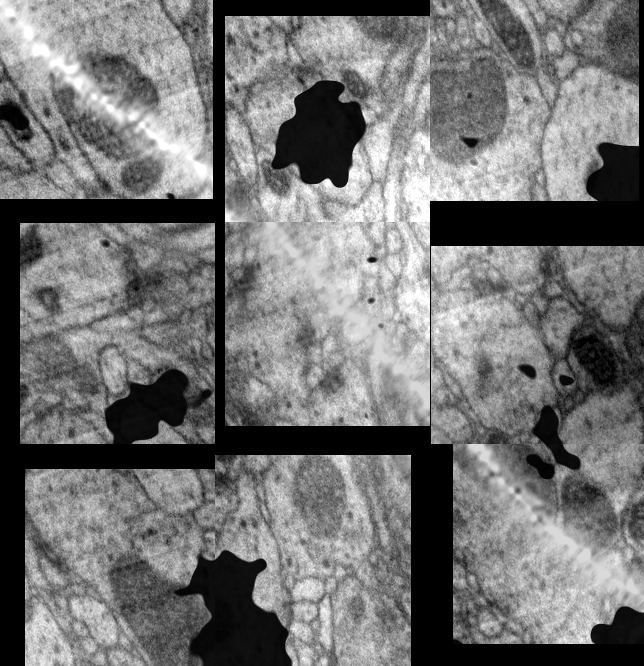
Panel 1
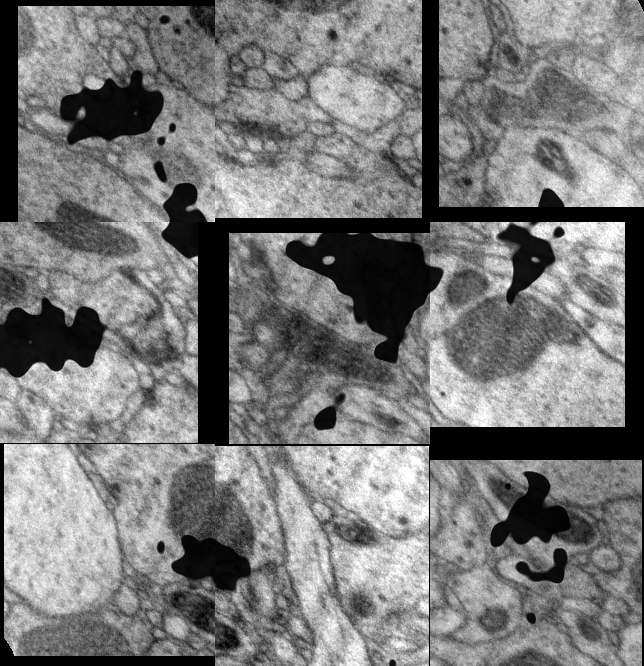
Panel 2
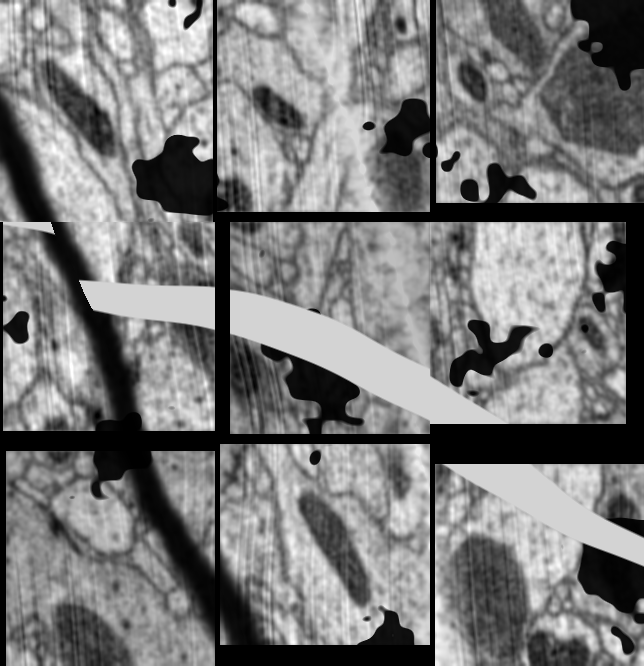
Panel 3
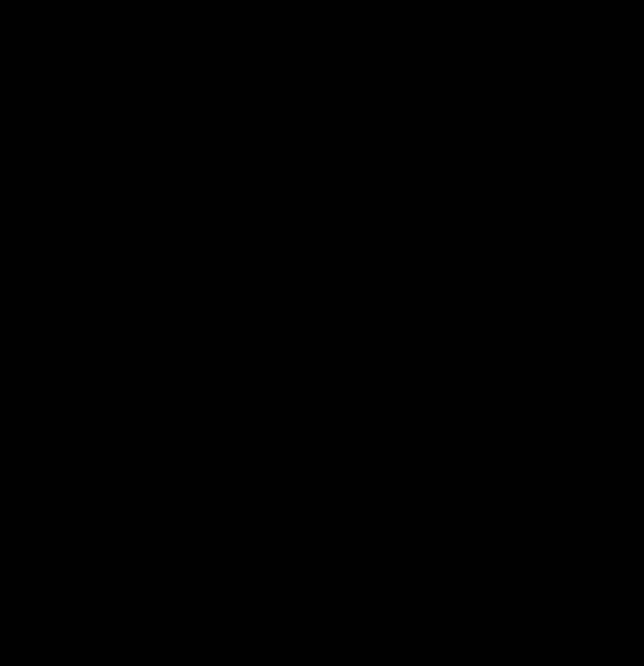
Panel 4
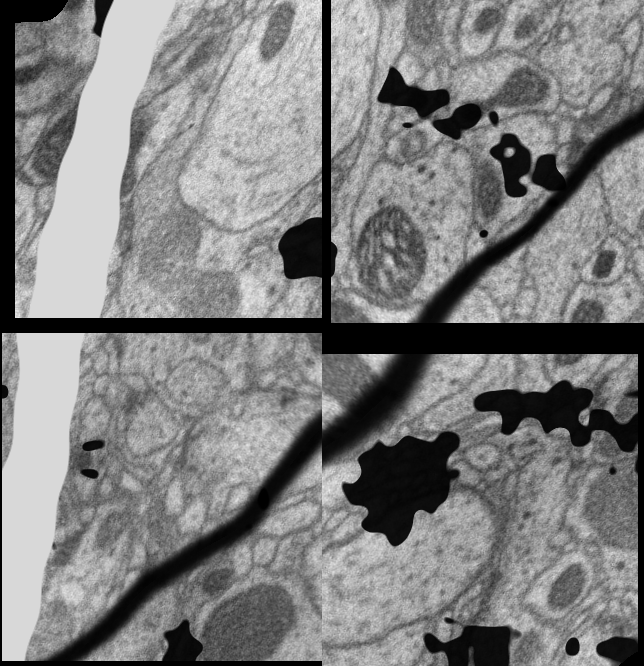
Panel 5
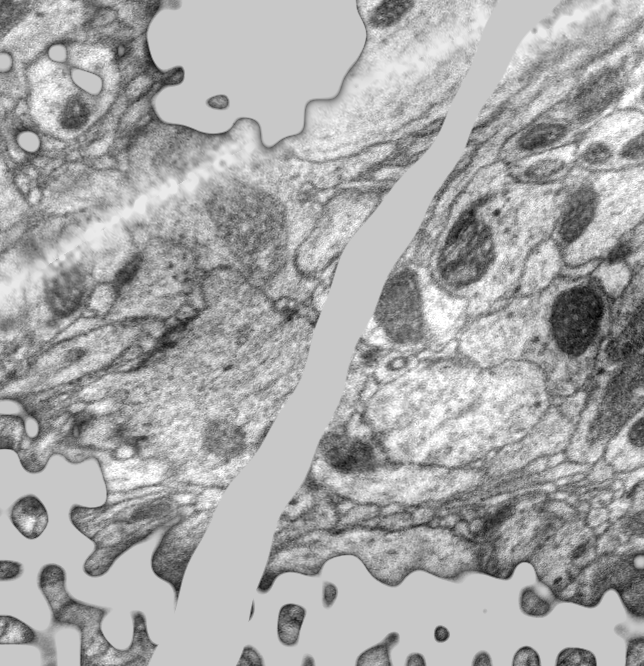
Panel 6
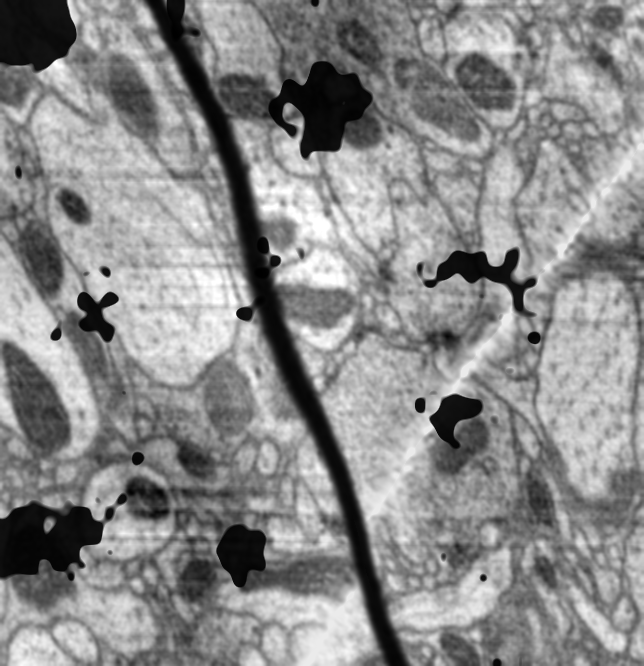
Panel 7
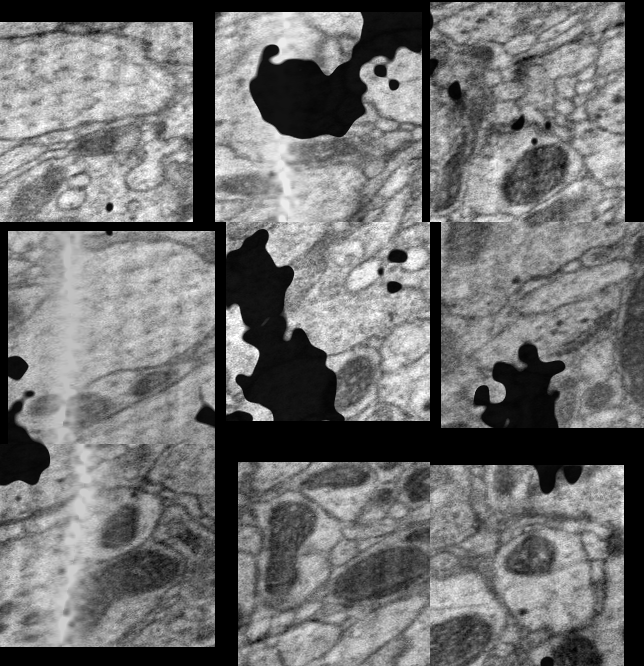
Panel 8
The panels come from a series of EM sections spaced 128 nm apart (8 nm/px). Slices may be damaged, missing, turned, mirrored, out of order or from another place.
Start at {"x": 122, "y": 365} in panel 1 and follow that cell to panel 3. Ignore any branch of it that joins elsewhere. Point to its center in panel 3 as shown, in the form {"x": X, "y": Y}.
{"x": 52, "y": 425}

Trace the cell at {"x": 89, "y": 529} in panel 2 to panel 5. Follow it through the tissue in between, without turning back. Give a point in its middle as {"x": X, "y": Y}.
{"x": 425, "y": 557}

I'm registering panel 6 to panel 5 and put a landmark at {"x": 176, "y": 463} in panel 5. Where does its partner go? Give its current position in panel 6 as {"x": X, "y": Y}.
{"x": 166, "y": 336}

